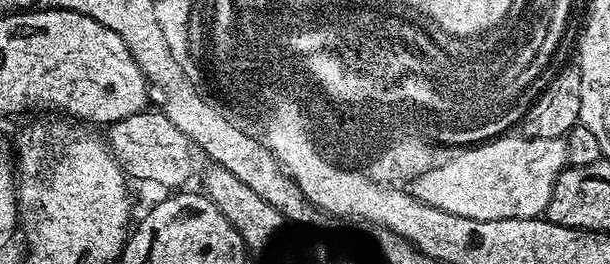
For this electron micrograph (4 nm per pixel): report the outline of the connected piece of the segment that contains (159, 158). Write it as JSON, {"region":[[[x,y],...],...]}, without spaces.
{"region":[[[145,109],[130,117],[122,117],[122,121],[107,128],[106,139],[120,168],[133,180],[145,179],[160,187],[180,189],[191,184],[188,182],[196,174],[197,178],[206,167],[206,156],[197,143],[190,141],[190,137],[186,137],[186,133],[182,133],[182,129],[178,129],[178,125],[159,109]]]}

